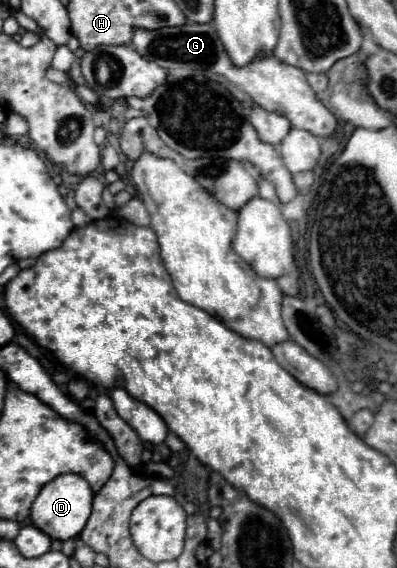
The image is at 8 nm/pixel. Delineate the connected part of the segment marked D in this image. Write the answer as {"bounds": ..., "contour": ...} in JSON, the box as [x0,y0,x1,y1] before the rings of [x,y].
{"bounds":[31,474,93,540],"contour":[[[61,474],[55,480],[47,482],[39,496],[35,498],[31,506],[31,522],[37,526],[41,532],[45,532],[53,540],[69,540],[81,534],[89,514],[91,514],[91,502],[93,502],[93,492],[91,486],[85,478],[77,474]]]}

